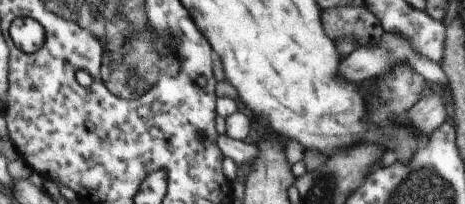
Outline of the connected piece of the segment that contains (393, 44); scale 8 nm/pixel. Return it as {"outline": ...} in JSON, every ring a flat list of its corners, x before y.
{"outline":[[384,32,381,37,381,42,375,47,356,46,351,53,344,57,344,60,340,60,340,64,338,64,338,74,340,74,342,80,356,84,356,82,364,82,364,80,368,80,368,78,380,76,384,71,389,71,396,63,401,63,402,61,406,61,418,74,422,75,422,78,430,82,436,82,436,84,440,84,444,90,447,90,447,78,444,72,442,72,440,65,420,56,411,48,409,42,404,37,394,33]]}

